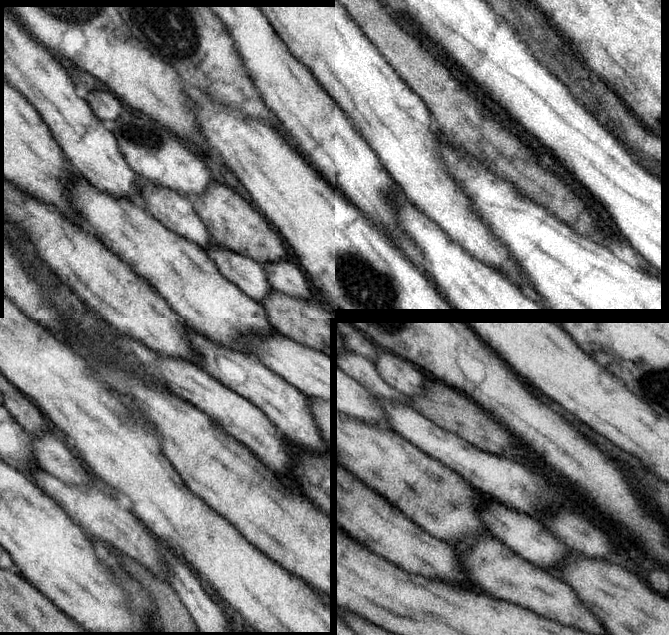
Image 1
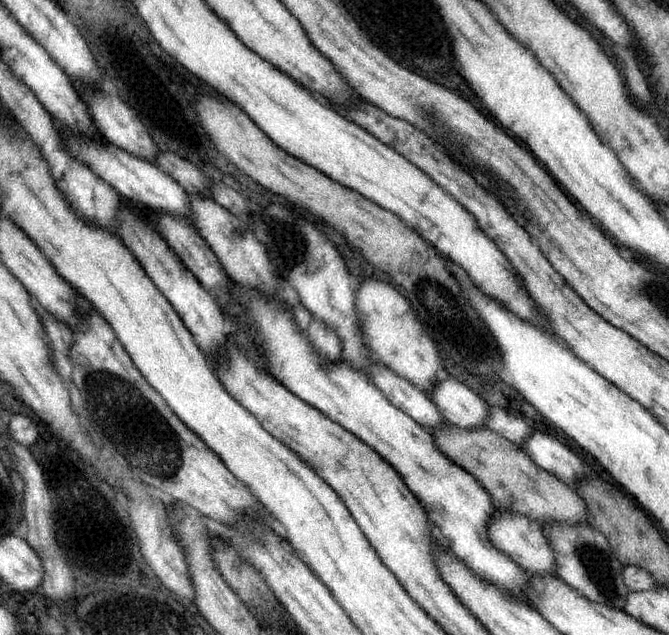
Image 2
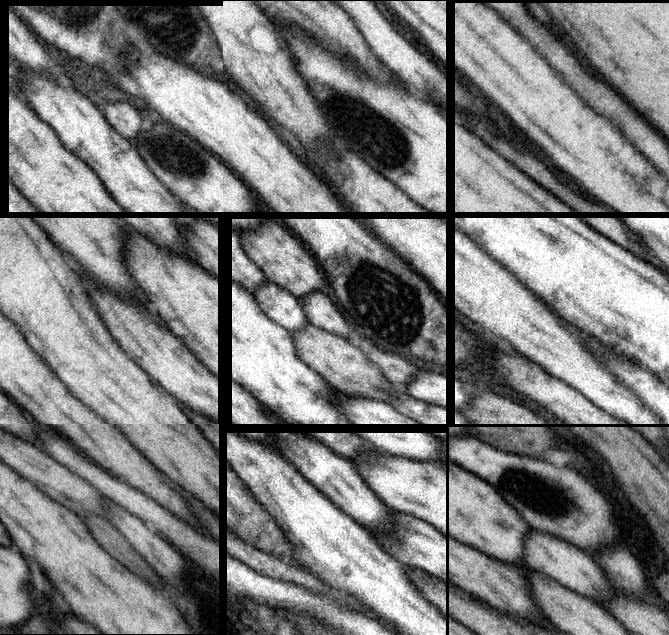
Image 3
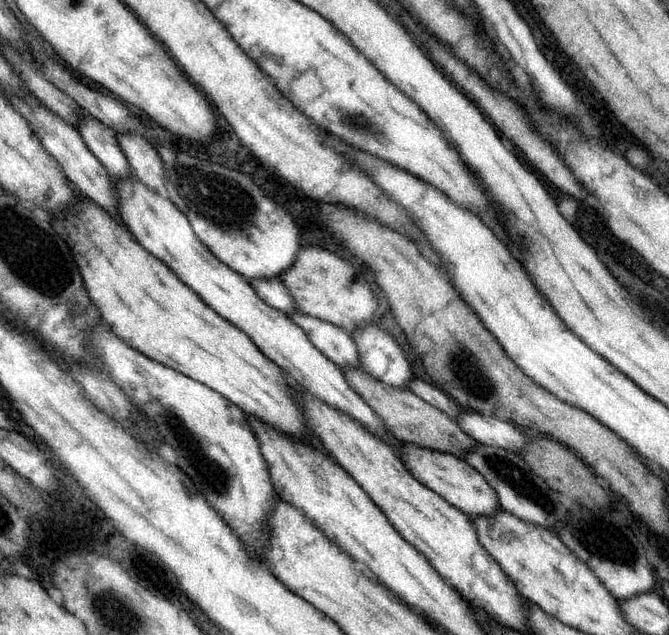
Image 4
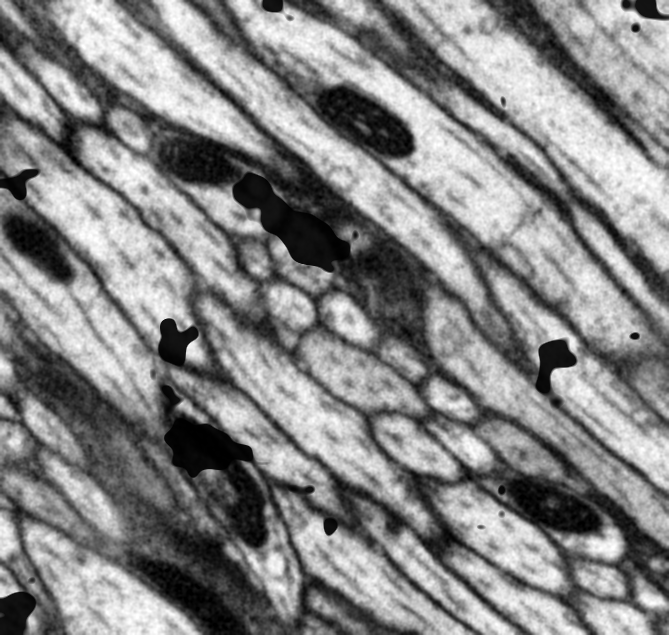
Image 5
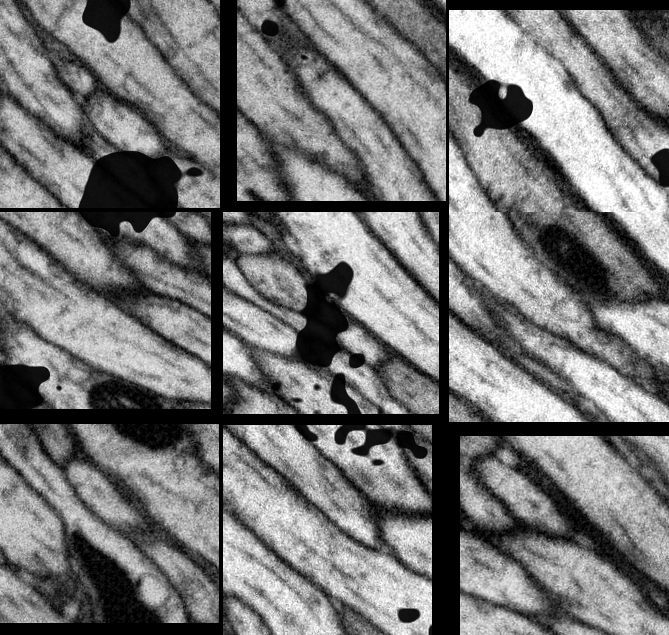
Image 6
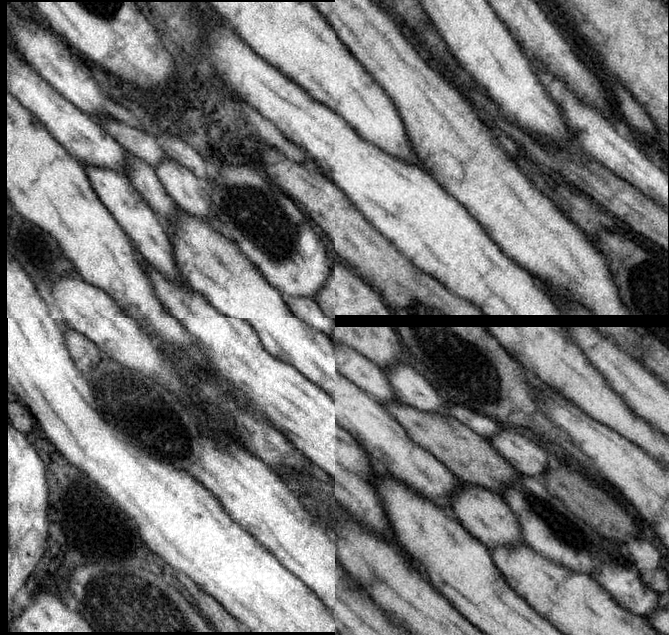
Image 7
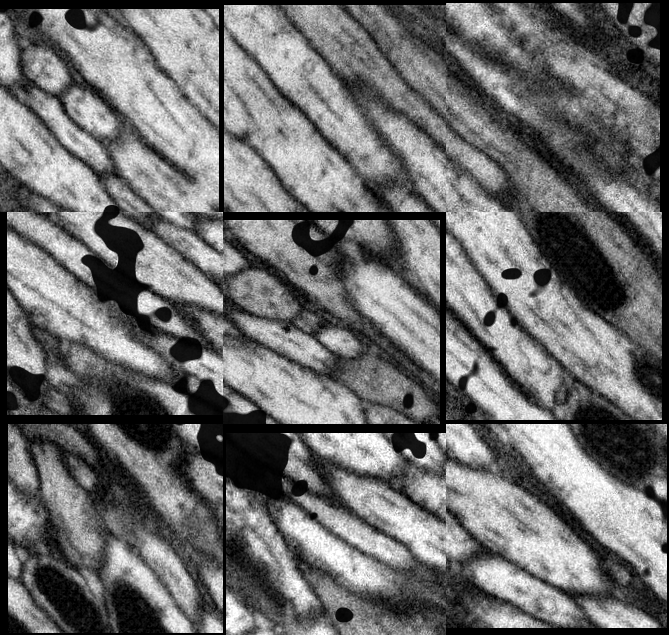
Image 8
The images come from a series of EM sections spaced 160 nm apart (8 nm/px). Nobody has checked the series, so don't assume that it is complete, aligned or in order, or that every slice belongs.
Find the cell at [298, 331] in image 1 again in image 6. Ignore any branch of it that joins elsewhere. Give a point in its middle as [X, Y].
[274, 278]

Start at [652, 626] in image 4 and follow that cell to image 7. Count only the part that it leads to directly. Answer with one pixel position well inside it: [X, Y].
[668, 623]

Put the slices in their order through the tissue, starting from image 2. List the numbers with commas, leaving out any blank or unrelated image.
2, 7, 4, 5, 3, 1, 6, 8

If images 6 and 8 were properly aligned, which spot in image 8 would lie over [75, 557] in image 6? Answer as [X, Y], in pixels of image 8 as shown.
[89, 567]

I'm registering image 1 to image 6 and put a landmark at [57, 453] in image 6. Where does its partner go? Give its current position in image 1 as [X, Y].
[59, 458]

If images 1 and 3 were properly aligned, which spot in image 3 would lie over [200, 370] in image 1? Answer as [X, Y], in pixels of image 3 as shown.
[190, 385]

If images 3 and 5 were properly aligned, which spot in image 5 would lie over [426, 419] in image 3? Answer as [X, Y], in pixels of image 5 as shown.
[403, 410]

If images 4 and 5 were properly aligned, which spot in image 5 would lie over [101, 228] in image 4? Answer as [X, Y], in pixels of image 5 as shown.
[107, 222]

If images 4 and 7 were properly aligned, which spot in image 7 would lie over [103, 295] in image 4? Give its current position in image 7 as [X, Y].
[114, 292]

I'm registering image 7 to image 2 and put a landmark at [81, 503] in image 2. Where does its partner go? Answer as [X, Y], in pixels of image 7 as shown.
[87, 492]

